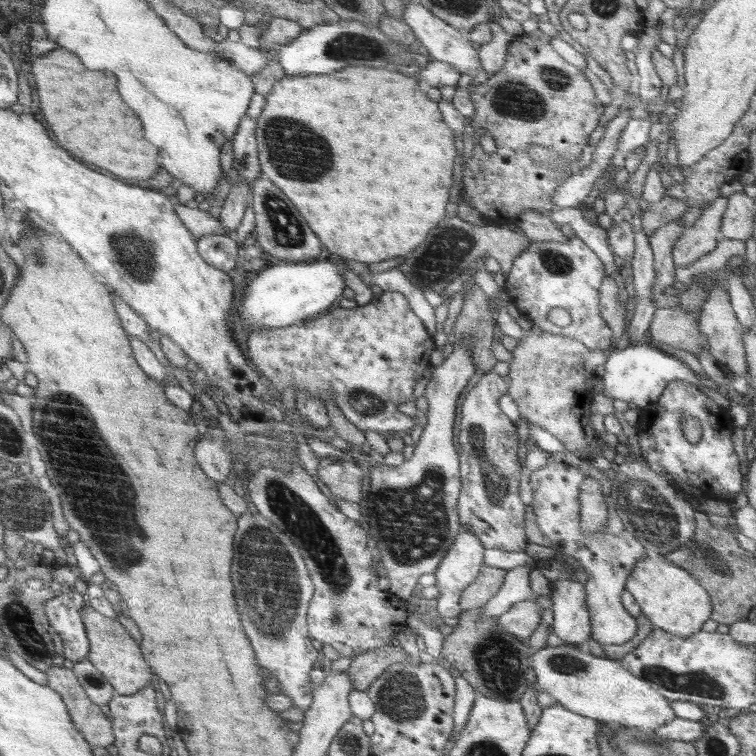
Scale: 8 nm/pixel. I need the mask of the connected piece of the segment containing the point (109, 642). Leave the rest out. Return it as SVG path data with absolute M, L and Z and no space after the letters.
M90 605L81 611L81 619L84 620L89 637L89 655L87 659L106 678L106 681L114 688L117 695L129 696L142 691L152 678L150 668L140 654L138 644L132 640L132 636L114 620L98 613Z

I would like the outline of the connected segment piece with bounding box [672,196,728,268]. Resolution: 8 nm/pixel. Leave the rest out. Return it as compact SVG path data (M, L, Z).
M726 197L715 199L712 206L703 210L693 226L684 230L672 250L675 268L686 267L717 248L726 203Z

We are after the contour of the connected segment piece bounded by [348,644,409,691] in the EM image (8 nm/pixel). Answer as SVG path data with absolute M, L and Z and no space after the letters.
M391 644L354 657L348 673L353 677L355 689L366 691L392 664L409 661L406 652L400 648L399 644Z

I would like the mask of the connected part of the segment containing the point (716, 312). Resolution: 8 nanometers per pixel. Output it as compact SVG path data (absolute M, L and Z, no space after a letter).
M718 281L710 289L708 300L701 316L701 332L708 336L709 351L728 378L748 375L748 360L745 352L744 329L734 313L727 289Z

